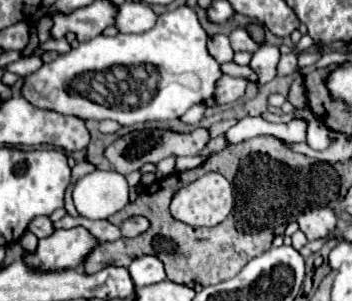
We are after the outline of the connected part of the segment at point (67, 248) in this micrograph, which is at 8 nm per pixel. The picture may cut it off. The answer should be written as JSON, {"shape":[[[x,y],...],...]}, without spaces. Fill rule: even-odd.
{"shape":[[[85,227],[73,229],[57,229],[51,237],[41,239],[37,253],[25,255],[25,261],[31,265],[43,263],[45,271],[63,271],[73,269],[83,263],[83,255],[95,247],[95,239],[89,235]]]}

